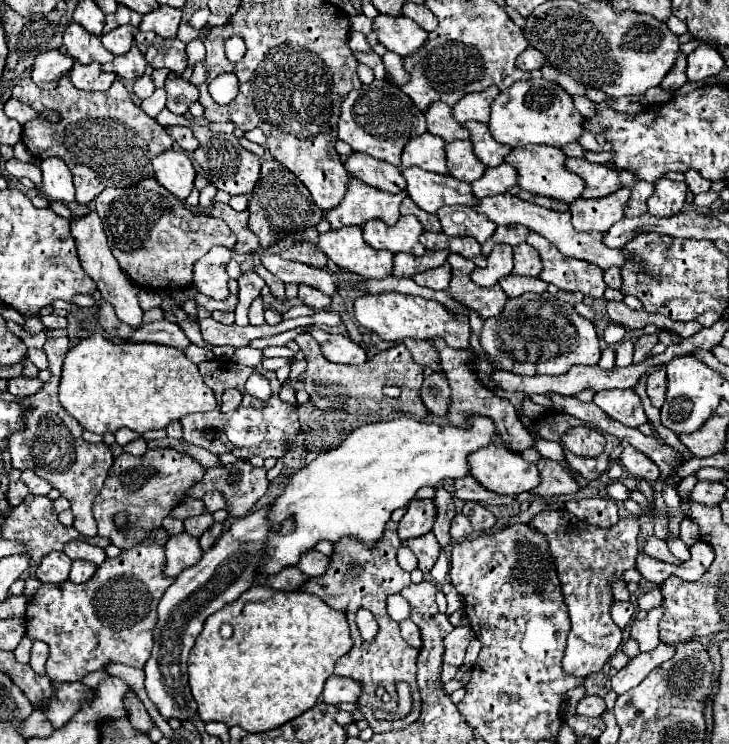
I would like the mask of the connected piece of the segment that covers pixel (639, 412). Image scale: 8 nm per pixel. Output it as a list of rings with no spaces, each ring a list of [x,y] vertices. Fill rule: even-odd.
[[[634,390],[596,392],[594,404],[600,406],[610,418],[614,418],[614,420],[618,420],[630,428],[636,428],[648,420],[640,396]]]

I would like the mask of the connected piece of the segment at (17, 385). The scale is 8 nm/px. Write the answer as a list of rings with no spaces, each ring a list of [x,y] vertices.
[[[12,378],[8,380],[8,392],[12,392],[18,398],[24,396],[34,396],[38,390],[42,390],[42,382],[38,378]]]

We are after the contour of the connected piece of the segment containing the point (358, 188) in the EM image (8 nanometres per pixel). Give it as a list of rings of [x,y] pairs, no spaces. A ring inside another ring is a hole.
[[[352,178],[344,200],[336,208],[324,212],[324,216],[330,220],[332,228],[362,226],[372,218],[394,226],[400,218],[398,206],[406,196],[406,190],[402,190],[402,194],[386,194],[374,186],[366,186],[360,178]]]

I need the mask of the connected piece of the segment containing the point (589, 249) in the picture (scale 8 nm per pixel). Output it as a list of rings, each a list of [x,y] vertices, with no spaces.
[[[500,194],[500,196],[490,196],[490,198],[476,198],[476,204],[470,206],[472,210],[484,214],[488,220],[492,220],[494,224],[522,224],[528,230],[544,236],[548,242],[552,242],[564,256],[570,258],[580,258],[580,260],[588,260],[596,266],[600,266],[602,270],[610,268],[610,266],[622,266],[624,264],[624,254],[620,250],[612,250],[608,246],[602,244],[602,236],[600,232],[576,232],[570,224],[570,212],[556,212],[556,210],[548,210],[542,208],[538,204],[530,204],[518,196],[512,194]]]

